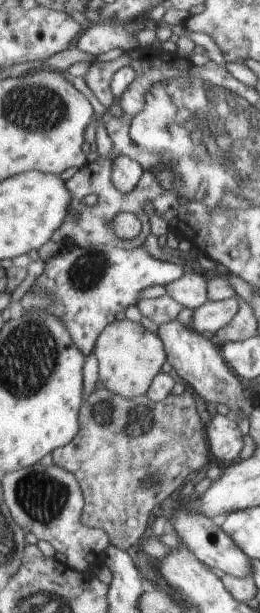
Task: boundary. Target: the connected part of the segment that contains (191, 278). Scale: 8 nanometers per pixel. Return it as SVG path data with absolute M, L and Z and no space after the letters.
M204 273L184 274L176 282L165 286L166 294L182 307L199 308L208 301L207 280Z

